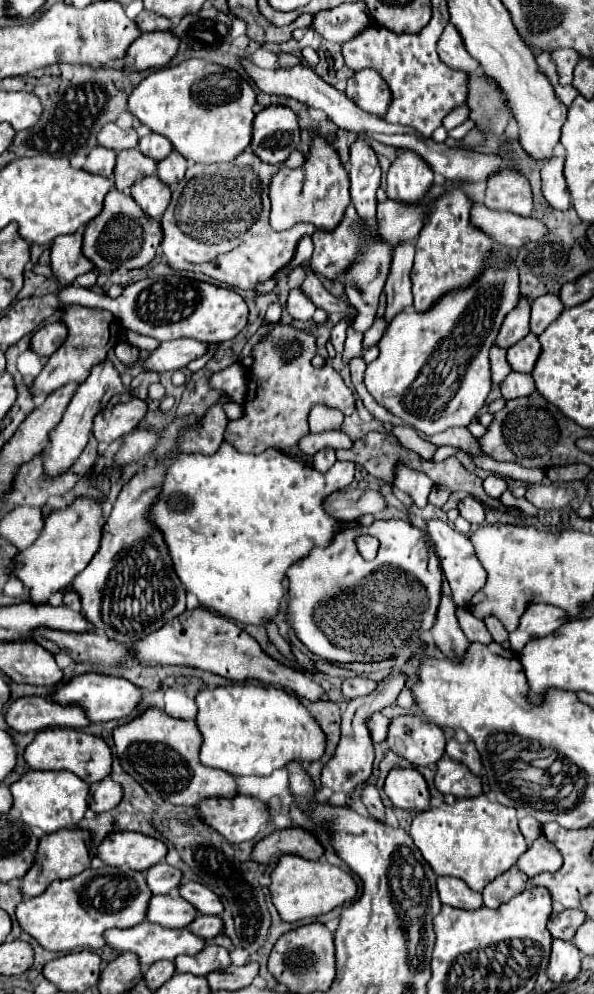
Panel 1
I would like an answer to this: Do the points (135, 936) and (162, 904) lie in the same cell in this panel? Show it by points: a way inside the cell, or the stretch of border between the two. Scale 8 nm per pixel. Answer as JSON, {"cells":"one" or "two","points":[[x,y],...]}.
{"cells":"two","points":[[146,920],[158,925],[162,925],[162,927],[172,929],[188,928]]}

